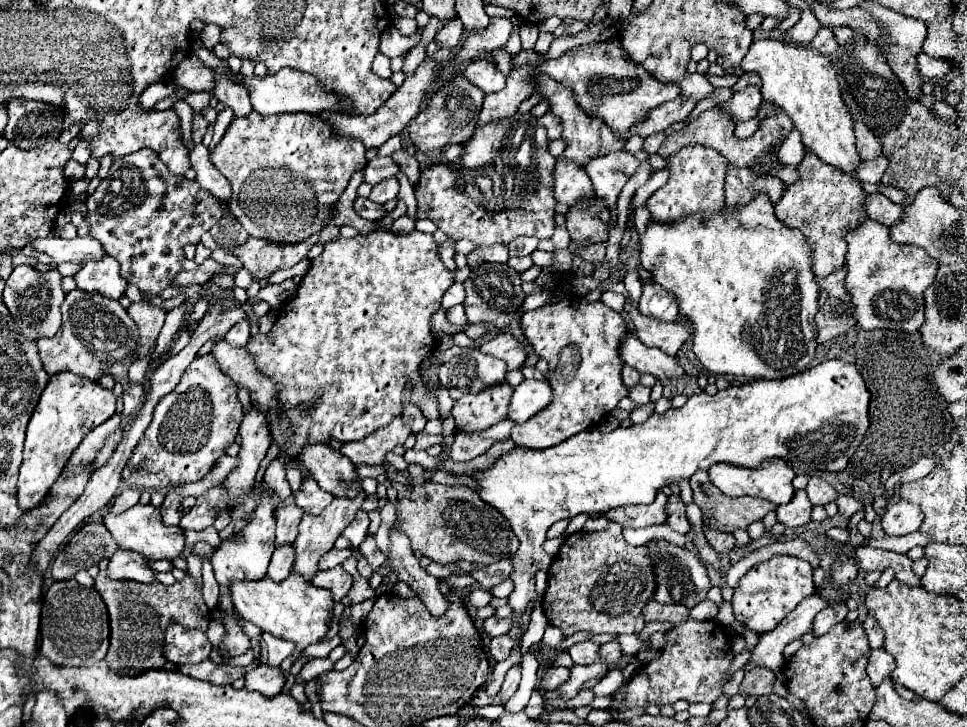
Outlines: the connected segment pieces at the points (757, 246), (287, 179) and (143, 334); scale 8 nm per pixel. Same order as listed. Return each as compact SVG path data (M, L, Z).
M758 194L752 202L744 206L722 206L716 210L716 214L688 214L672 224L650 220L646 226L646 232L642 236L642 252L640 252L642 266L652 272L654 282L662 288L676 294L680 302L680 314L692 322L694 328L694 340L692 340L692 352L696 354L698 362L714 374L734 374L734 376L748 376L748 378L786 378L792 374L798 374L806 368L806 364L814 358L816 348L816 326L814 326L814 314L818 310L816 298L818 298L818 282L812 272L810 262L810 246L806 238L800 234L800 230L784 226L774 216L774 206L768 200L766 194Z
M252 112L248 118L234 118L224 138L210 150L210 162L228 178L232 186L232 198L226 208L244 226L250 236L264 238L268 242L298 244L320 232L330 220L332 210L348 186L350 176L356 170L364 170L364 144L356 138L332 138L332 126L312 114L280 114L262 116Z
M134 302L128 308L130 318L136 322L138 330L140 330L140 338L142 338L142 352L138 354L138 358L144 358L152 346L152 342L156 340L156 334L160 334L162 324L164 324L164 310L158 306L152 306L148 302Z

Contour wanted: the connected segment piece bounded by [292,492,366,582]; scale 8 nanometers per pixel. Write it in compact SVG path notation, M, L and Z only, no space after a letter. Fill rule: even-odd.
M362 492L358 498L334 498L332 504L320 514L320 516L312 516L312 514L304 514L298 526L298 538L294 542L294 552L296 552L296 560L292 564L292 572L302 574L304 580L312 580L312 576L318 572L318 560L322 554L326 554L328 550L332 550L336 538L342 534L342 530L348 526L348 522L352 522L352 518L356 516L356 512L360 510L362 502L364 502L366 494Z

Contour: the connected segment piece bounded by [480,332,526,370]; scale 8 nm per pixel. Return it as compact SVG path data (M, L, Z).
M502 332L502 334L494 336L492 340L484 342L480 346L480 350L484 354L490 354L490 356L496 356L496 358L504 360L508 370L520 370L524 366L524 362L526 362L524 346L508 332Z

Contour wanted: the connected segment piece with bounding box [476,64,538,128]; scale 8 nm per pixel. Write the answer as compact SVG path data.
M524 64L520 68L510 70L506 88L500 92L488 94L484 98L484 106L482 106L476 128L482 124L488 124L488 122L498 122L498 120L514 116L518 112L518 106L532 96L532 86L528 86L528 82L524 82L524 78L528 78L528 74L536 74L536 70L538 70L538 66L532 66L532 64Z

